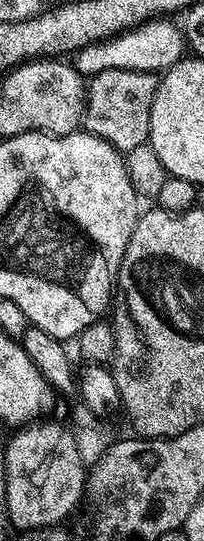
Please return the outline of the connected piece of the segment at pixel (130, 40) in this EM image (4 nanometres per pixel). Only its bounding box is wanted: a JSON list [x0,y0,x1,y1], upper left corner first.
[71,18,186,77]

